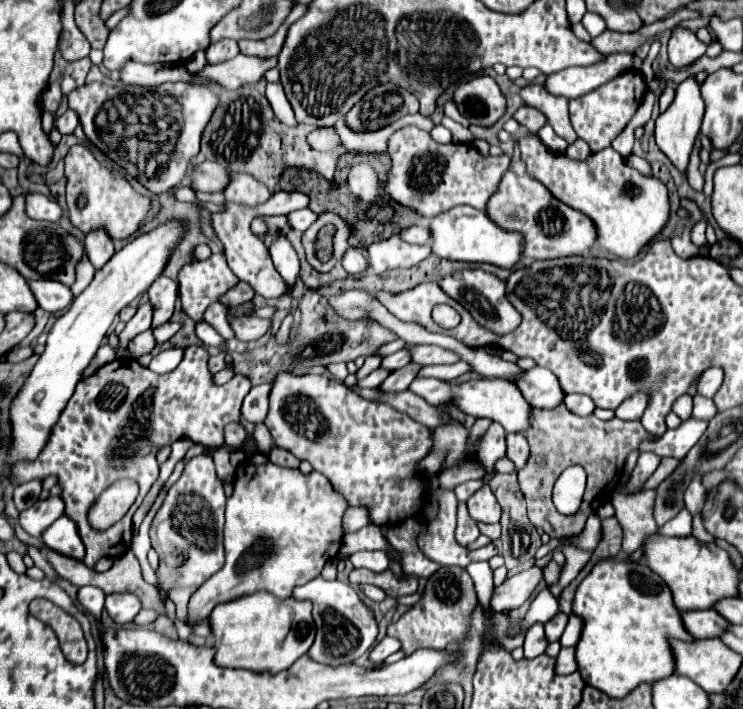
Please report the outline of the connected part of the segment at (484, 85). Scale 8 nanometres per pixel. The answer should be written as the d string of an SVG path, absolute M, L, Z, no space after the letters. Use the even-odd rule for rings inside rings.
M478 75L454 93L458 111L472 123L492 127L506 113L506 97L490 75Z

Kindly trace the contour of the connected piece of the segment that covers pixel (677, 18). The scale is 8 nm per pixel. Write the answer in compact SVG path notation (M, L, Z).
M687 8L670 15L668 19L662 19L662 21L656 21L652 25L644 25L640 31L634 31L634 33L618 33L618 31L604 31L602 35L594 37L590 43L600 51L600 53L606 53L610 55L612 51L636 51L642 43L650 41L656 33L660 31L666 31L666 29L672 29L676 23L684 21L684 19L697 18L701 14L698 11L690 10Z

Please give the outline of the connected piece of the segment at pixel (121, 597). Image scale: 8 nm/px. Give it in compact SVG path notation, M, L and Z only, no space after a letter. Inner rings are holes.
M112 593L106 595L106 611L114 623L126 625L140 611L140 601L132 593Z

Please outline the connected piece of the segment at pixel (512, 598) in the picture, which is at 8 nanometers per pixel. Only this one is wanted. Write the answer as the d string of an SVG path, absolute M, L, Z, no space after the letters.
M532 565L530 569L512 575L500 587L494 589L492 609L500 613L500 611L510 611L520 607L524 601L528 601L532 591L536 591L536 587L542 581L544 581L544 567L540 565Z

